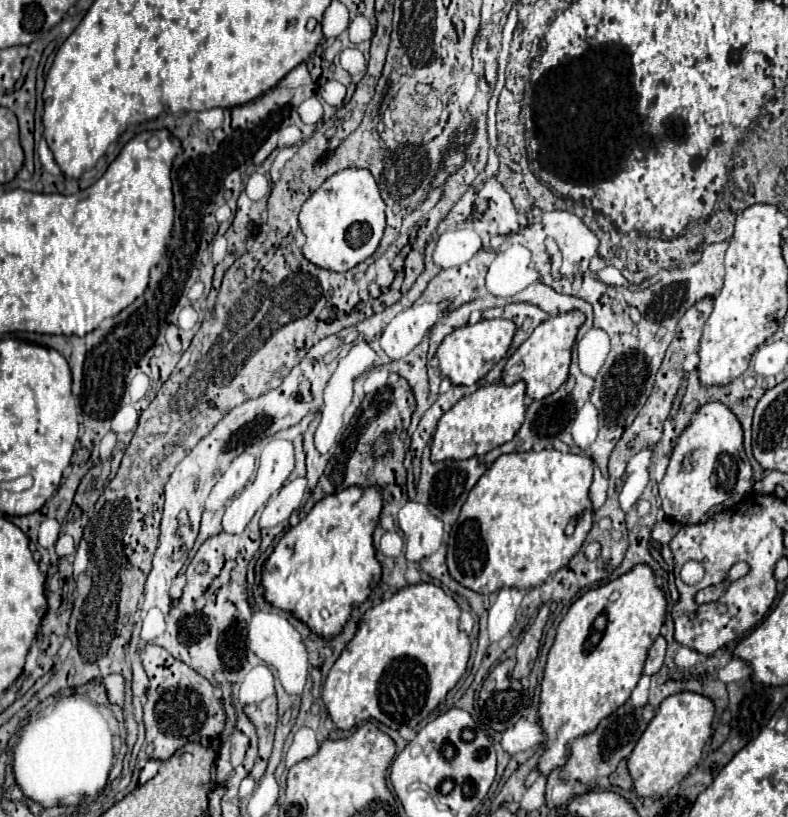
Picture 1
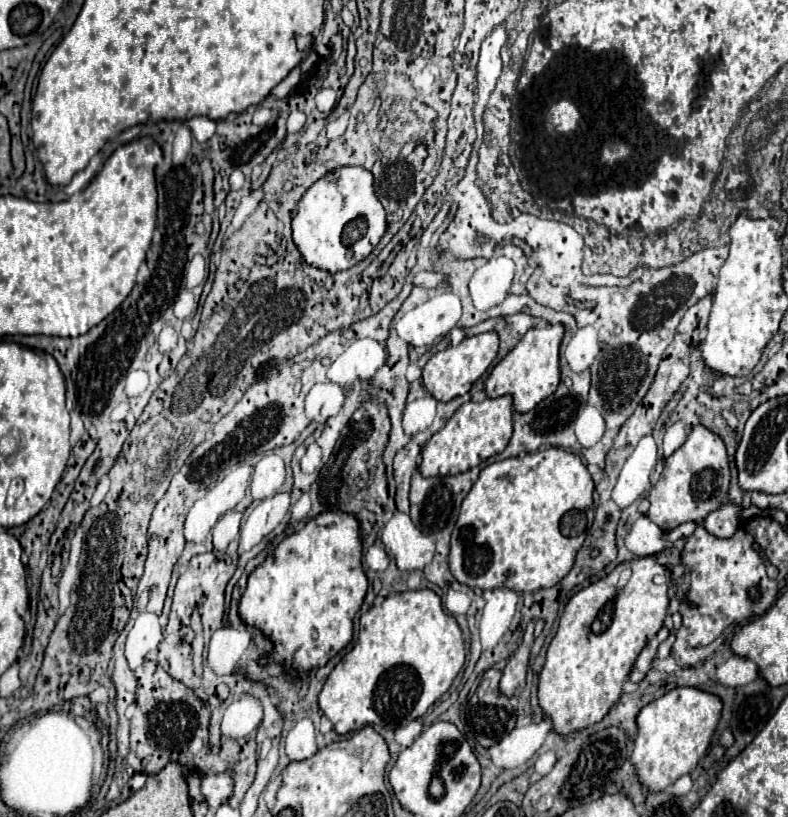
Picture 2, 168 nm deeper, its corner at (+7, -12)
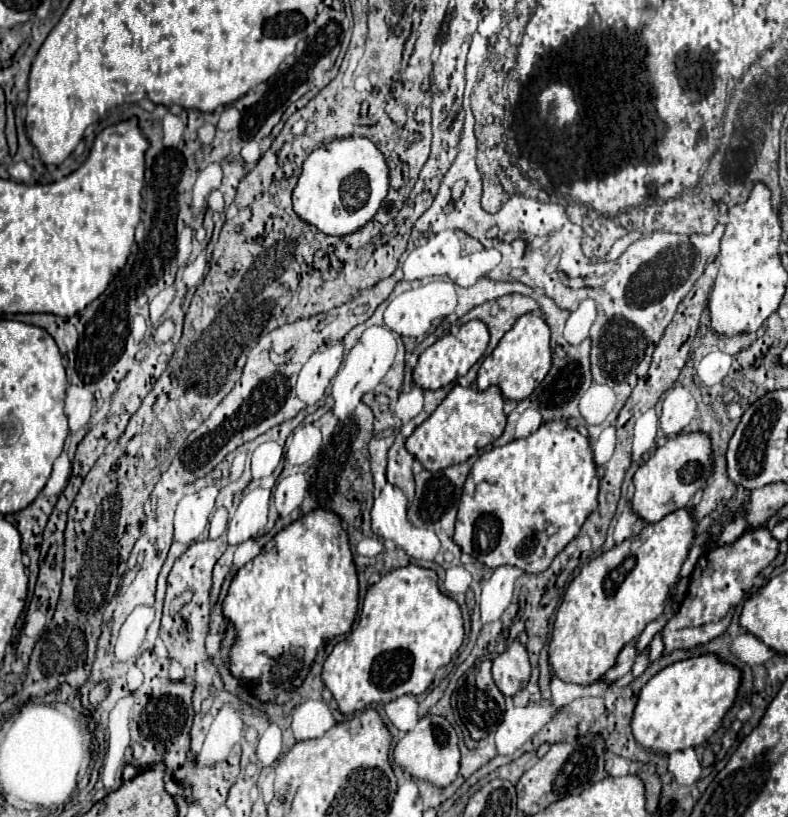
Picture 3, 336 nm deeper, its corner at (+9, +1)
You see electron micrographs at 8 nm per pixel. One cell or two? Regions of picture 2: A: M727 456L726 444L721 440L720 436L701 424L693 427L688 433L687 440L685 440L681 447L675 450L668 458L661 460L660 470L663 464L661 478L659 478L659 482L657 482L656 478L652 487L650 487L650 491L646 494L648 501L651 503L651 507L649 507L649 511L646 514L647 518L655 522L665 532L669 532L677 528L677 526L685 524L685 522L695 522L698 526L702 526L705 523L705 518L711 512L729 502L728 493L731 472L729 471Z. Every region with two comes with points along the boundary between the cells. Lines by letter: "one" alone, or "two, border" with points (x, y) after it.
A: one

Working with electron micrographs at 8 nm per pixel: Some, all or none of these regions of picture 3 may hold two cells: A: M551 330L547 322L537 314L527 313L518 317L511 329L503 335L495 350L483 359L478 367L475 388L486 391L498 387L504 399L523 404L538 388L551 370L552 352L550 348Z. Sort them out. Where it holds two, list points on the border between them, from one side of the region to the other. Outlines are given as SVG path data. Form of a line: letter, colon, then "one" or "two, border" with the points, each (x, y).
A: one

